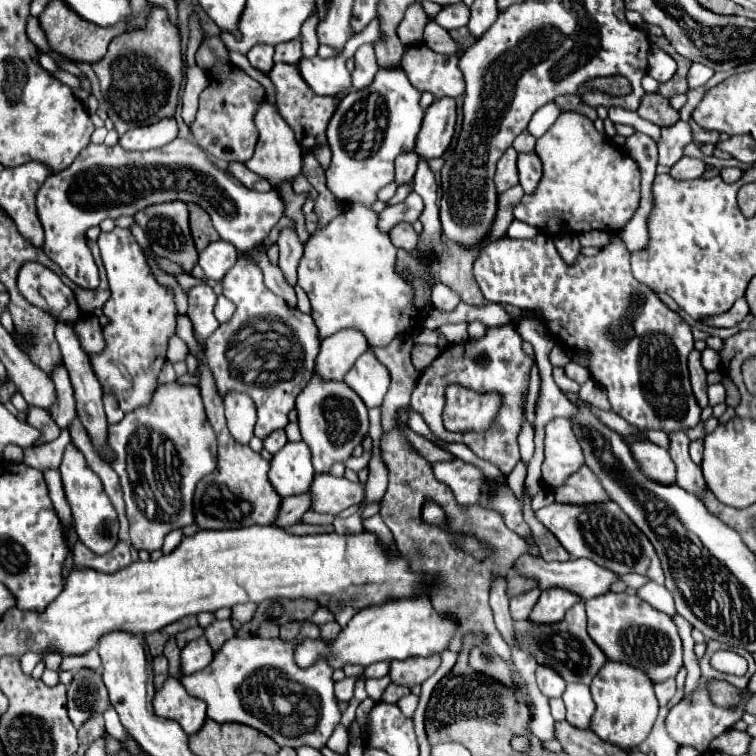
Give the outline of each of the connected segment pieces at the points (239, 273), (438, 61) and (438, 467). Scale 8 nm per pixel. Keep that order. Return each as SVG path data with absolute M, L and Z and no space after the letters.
M241 255L235 263L235 267L223 277L223 295L235 303L235 313L227 323L221 323L219 329L215 329L207 339L207 361L213 371L213 377L217 381L217 387L221 395L227 391L241 391L247 393L257 407L257 425L255 425L255 437L265 439L275 429L283 429L289 419L289 411L295 407L295 399L301 393L301 389L307 385L307 381L313 377L315 371L315 357L319 353L319 339L315 333L315 323L309 315L291 309L281 297L277 297L273 291L269 291L263 283L261 269L251 263L245 255Z
M423 43L413 45L403 55L403 65L409 81L419 91L431 91L437 99L463 95L465 85L457 61L457 57L439 55Z
M453 459L447 463L435 463L433 471L441 483L451 487L455 499L461 505L479 503L481 485L485 481L485 475L475 465L463 463L461 459Z

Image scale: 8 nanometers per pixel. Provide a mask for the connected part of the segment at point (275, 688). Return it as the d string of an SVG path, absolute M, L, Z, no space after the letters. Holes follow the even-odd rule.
M229 639L209 667L183 677L183 687L193 697L207 703L207 717L217 723L243 723L259 729L271 737L279 747L309 745L325 747L341 713L333 697L333 679L327 665L313 665L311 669L295 669L295 643L281 639ZM273 697L283 697L293 705L289 715L273 711Z

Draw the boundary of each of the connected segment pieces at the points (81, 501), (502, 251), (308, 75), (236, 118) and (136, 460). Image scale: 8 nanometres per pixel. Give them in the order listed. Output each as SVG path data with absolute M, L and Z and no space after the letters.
M69 443L65 447L65 455L61 461L61 475L63 475L63 489L71 507L71 515L73 515L73 525L75 531L79 535L79 541L83 545L87 545L93 553L109 553L115 547L117 541L117 531L119 531L119 521L117 521L117 513L109 501L109 497L103 491L103 485L99 481L99 477L89 469L83 453Z
M539 233L539 235L531 237L531 239L503 237L503 239L499 239L499 241L493 241L491 245L487 245L487 247L483 249L483 253L479 255L479 259L475 261L473 273L475 273L475 279L477 279L479 287L481 287L481 291L483 291L483 297L485 297L487 301L491 301L491 303L507 303L507 305L519 307L519 309L523 309L523 311L539 311L541 317L543 317L543 321L547 323L547 329L549 329L551 337L559 337L559 339L555 339L557 343L561 343L561 345L565 343L571 351L577 351L579 355L583 355L583 357L587 359L593 381L599 383L599 385L607 391L611 409L613 409L617 415L621 415L627 423L635 425L635 427L641 429L641 431L643 431L643 429L661 429L661 431L665 431L665 433L675 431L675 429L683 429L683 431L685 431L685 429L689 429L689 427L695 427L695 425L701 421L701 407L697 405L695 395L693 395L693 391L691 391L691 385L689 385L689 371L687 371L687 355L689 355L691 349L693 349L691 327L687 325L687 321L685 321L679 313L671 311L671 309L657 297L655 291L651 291L647 285L639 283L639 281L633 277L631 265L629 265L629 257L631 257L631 255L629 255L629 251L625 249L623 241L621 241L621 239L615 239L611 245L603 247L595 257L583 257L583 255L579 255L573 265L567 265L567 263L559 257L559 253L557 253L557 249L555 249L551 237Z
M377 19L371 21L371 25L367 25L367 29L355 37L351 37L351 41L347 43L345 51L339 57L333 59L321 59L319 55L311 57L311 59L301 59L297 63L299 75L303 77L303 81L313 89L315 95L335 95L343 89L353 89L351 85L351 75L345 67L345 61L349 57L353 57L355 49L363 43L373 43L375 41L375 29L379 29Z
M217 61L215 67L207 73L207 77L209 87L201 93L197 117L189 127L193 141L217 159L245 163L253 157L253 149L259 139L253 115L259 107L259 101L263 101L265 97L265 89L261 83L257 83L253 77L249 77L243 69L235 67L233 63Z
M179 383L161 385L153 393L149 405L125 413L121 423L107 427L107 445L115 453L111 467L119 475L125 499L125 513L129 521L129 537L131 545L137 551L145 549L151 553L155 549L161 549L163 537L169 531L183 529L195 523L193 515L195 485L203 475L209 475L217 465L217 435L205 417L201 393L195 385L179 385Z

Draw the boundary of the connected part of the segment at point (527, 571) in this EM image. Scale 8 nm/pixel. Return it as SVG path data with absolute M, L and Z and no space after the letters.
M523 555L523 557L519 557L519 559L515 561L515 567L517 567L523 575L537 579L539 589L549 589L551 585L561 585L563 589L571 589L573 593L579 593L583 599L599 597L599 595L607 593L615 581L619 581L619 575L617 575L617 573L599 567L597 563L593 563L593 561L589 561L589 559L569 559L569 561L565 561L565 563L557 563L557 561L555 561L555 563L547 563L547 561L543 561L541 557Z

